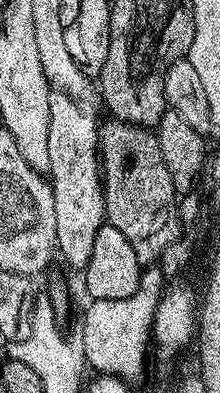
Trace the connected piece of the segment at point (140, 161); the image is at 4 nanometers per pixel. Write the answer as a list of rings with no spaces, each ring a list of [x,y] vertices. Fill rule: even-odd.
[[[114,118],[108,121],[107,125],[99,128],[99,162],[103,178],[103,197],[107,210],[106,223],[117,226],[117,230],[121,230],[125,238],[129,238],[129,246],[133,246],[133,254],[137,254],[137,262],[140,266],[158,265],[165,246],[168,246],[179,232],[180,197],[173,186],[173,178],[169,178],[165,158],[161,158],[161,146],[154,131]]]

